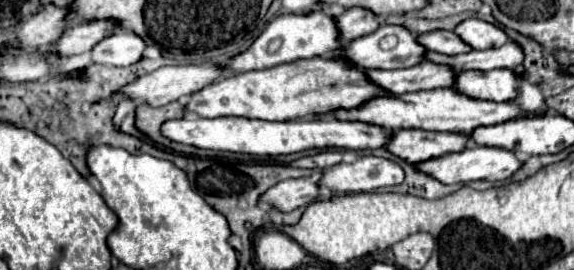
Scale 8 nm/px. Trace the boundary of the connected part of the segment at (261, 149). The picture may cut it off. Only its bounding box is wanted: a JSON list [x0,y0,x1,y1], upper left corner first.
[161,119,389,157]

